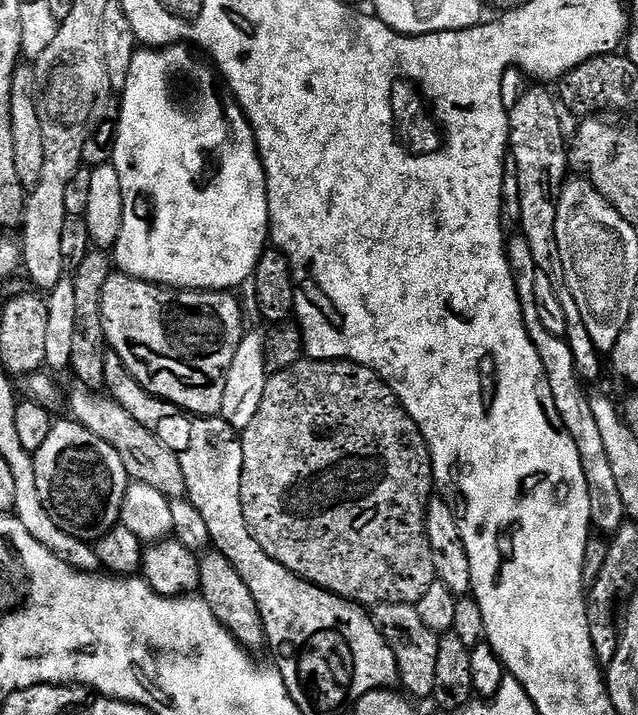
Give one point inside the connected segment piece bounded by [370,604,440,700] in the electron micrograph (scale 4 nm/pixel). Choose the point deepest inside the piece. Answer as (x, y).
(414, 646)

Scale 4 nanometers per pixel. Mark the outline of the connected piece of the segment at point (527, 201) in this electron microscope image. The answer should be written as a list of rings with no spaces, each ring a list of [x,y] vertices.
[[[532,86],[529,92],[524,92],[516,100],[516,105],[511,105],[509,114],[508,114],[508,150],[510,153],[510,164],[516,167],[516,196],[520,199],[520,228],[518,228],[519,235],[524,237],[525,242],[530,246],[530,254],[533,255],[535,269],[544,277],[549,278],[550,284],[554,290],[555,300],[558,302],[560,307],[562,307],[562,312],[564,316],[564,321],[566,322],[566,332],[564,339],[567,341],[568,345],[571,348],[572,357],[575,360],[575,370],[576,375],[583,383],[589,384],[588,382],[594,381],[600,374],[600,360],[602,360],[600,353],[597,351],[594,344],[590,341],[590,334],[587,333],[585,322],[582,321],[581,310],[578,309],[578,304],[574,299],[574,294],[570,292],[569,284],[566,282],[565,268],[562,266],[560,251],[557,246],[556,238],[556,202],[560,194],[560,189],[564,187],[566,183],[566,175],[564,176],[564,171],[569,171],[570,165],[568,162],[569,149],[566,147],[566,136],[564,140],[564,128],[560,125],[560,116],[562,117],[561,109],[558,107],[558,100],[555,95],[550,91],[547,92],[547,87],[544,86]]]

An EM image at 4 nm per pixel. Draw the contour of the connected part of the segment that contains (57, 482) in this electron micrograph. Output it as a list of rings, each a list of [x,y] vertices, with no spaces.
[[[71,418],[57,419],[46,442],[34,454],[33,466],[42,506],[58,530],[74,539],[97,542],[120,524],[122,502],[130,483],[128,471],[118,458],[118,450],[90,434],[86,426]]]

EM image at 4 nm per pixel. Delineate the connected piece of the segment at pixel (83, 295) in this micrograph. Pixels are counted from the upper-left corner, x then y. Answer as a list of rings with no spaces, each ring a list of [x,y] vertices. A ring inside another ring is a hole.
[[[91,250],[80,260],[76,274],[71,277],[75,293],[74,344],[70,372],[77,376],[79,383],[89,392],[99,393],[105,387],[106,366],[104,353],[106,341],[102,330],[100,302],[102,286],[106,286],[108,277],[113,275],[114,264],[109,255],[102,250]]]

